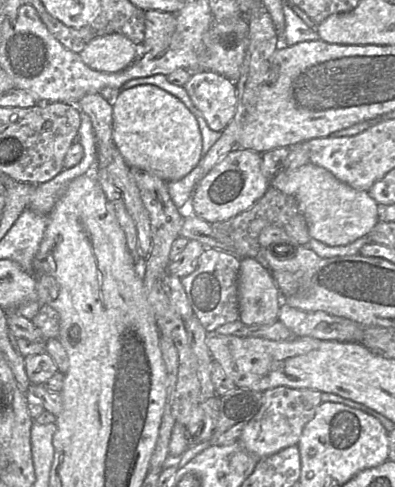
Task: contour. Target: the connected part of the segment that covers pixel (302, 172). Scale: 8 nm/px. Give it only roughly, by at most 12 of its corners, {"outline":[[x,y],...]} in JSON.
{"outline":[[308,162],[270,186],[293,196],[309,235],[329,246],[379,220],[368,191]]}

